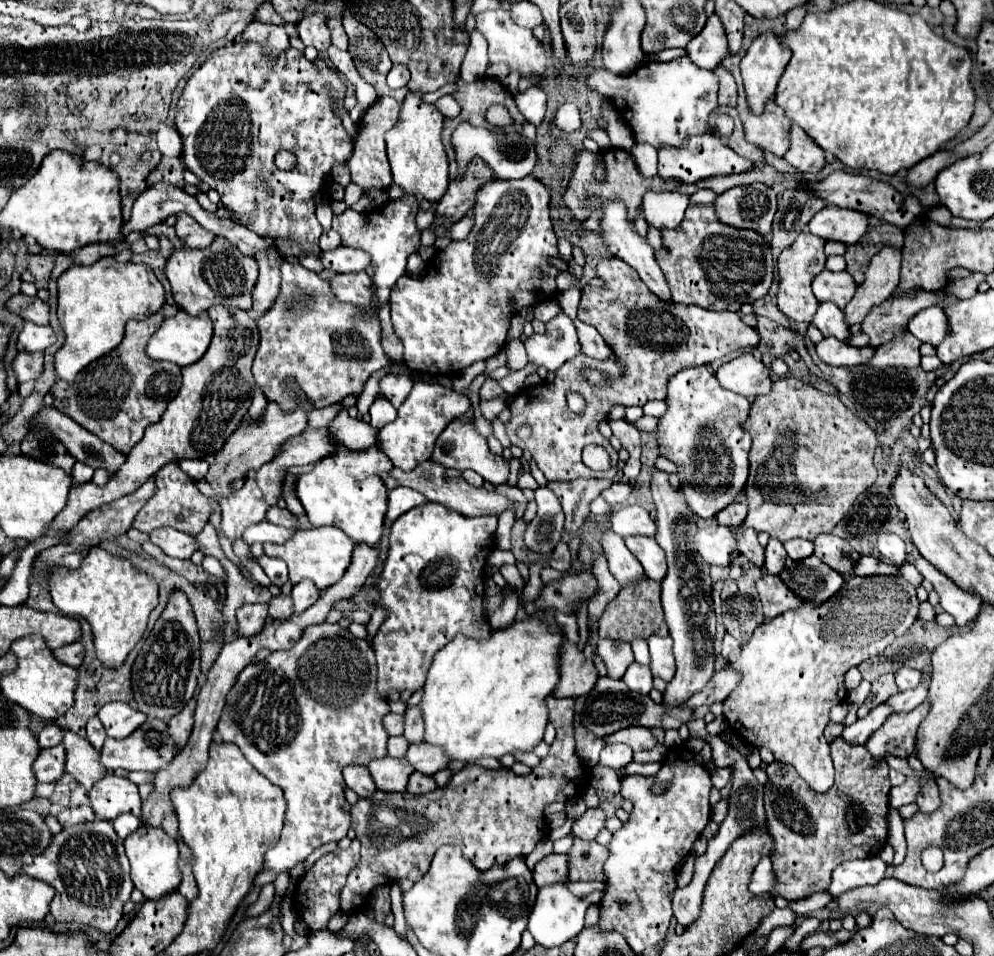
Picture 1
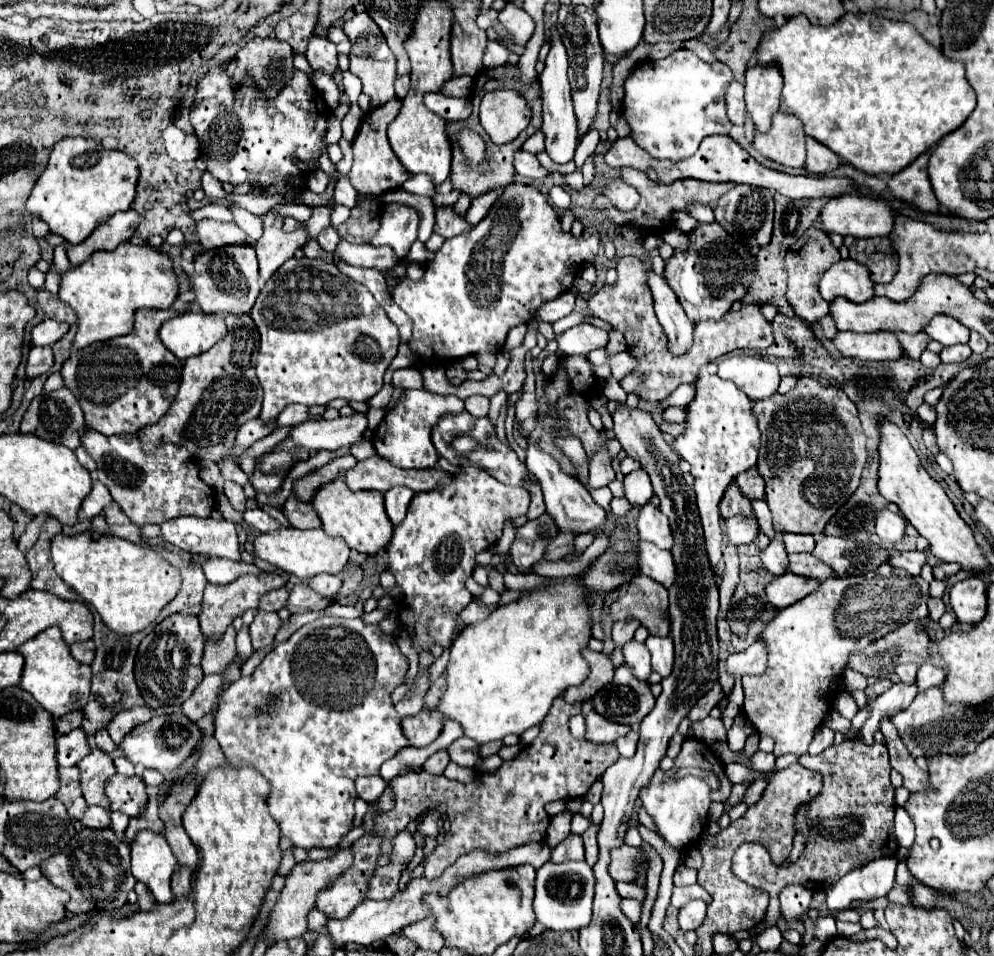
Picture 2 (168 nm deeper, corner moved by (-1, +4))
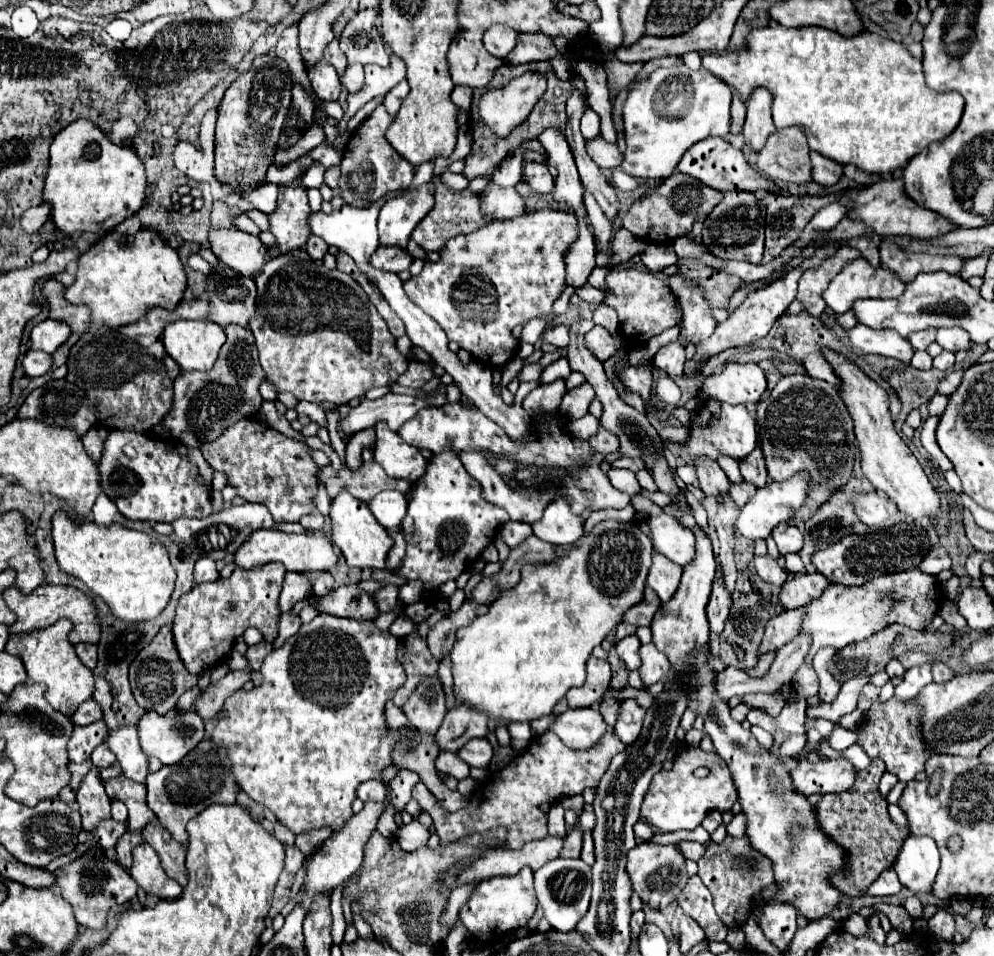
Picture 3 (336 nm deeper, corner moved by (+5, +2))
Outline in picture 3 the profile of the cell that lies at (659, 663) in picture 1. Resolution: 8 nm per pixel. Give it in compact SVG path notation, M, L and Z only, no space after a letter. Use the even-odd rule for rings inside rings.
M652 642L650 644L642 644L640 658L642 658L642 666L638 668L638 672L640 672L642 684L646 688L656 684L658 680L662 680L662 678L666 678L670 674L668 658L662 652L658 652L658 648L652 646Z

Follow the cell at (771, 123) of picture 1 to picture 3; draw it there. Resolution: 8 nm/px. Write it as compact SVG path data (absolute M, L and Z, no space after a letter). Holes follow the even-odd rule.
M800 128L776 130L758 154L758 170L770 180L784 180L794 184L812 182L810 148L806 134Z

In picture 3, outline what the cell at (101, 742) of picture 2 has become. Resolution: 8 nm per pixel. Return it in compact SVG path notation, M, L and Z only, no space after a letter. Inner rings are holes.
M106 742L92 752L92 762L94 762L94 766L98 766L98 768L108 768L108 766L114 766L114 764L116 764L116 758L114 758L114 754L108 750Z

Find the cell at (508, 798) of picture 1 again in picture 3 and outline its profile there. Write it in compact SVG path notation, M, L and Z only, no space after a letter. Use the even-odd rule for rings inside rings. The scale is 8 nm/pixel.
M610 730L598 740L598 746L592 746L590 750L572 750L564 746L564 742L554 732L546 732L534 738L528 750L524 754L518 754L504 770L494 776L492 782L478 788L480 796L472 796L466 808L458 812L440 808L438 800L430 794L424 782L418 782L418 786L414 786L414 798L420 798L420 808L432 816L440 840L446 844L462 840L474 832L486 832L504 824L508 826L508 848L522 848L526 842L542 840L544 836L548 836L548 814L540 812L540 804L558 802L562 794L582 794L584 788L598 786L614 754L622 752L624 748L626 746L622 746L620 738Z

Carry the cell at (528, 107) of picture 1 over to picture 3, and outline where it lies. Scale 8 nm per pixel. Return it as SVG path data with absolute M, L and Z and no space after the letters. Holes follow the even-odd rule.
M530 142L530 144L522 146L522 148L518 148L518 150L514 150L510 156L506 156L506 158L500 162L498 170L492 174L492 182L498 184L498 186L516 186L516 184L520 182L520 166L522 166L522 162L524 162L526 150L536 150L536 152L540 152L542 156L546 156L542 144Z

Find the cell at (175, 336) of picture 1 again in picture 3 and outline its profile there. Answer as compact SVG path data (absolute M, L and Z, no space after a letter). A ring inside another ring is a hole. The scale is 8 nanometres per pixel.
M176 320L164 330L166 352L184 372L210 370L224 342L224 328L210 320Z

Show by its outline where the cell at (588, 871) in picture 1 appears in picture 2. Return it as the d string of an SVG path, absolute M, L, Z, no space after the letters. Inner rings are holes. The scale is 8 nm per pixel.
M622 844L620 848L612 848L612 864L608 864L608 872L610 876L618 882L632 882L636 872L632 872L634 860L638 858L636 848L634 846L626 846Z

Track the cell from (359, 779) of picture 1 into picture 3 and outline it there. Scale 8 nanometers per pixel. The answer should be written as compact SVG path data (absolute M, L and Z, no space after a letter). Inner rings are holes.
M374 780L374 782L362 782L358 786L358 798L362 802L374 800L374 802L382 802L386 798L386 784L382 780Z

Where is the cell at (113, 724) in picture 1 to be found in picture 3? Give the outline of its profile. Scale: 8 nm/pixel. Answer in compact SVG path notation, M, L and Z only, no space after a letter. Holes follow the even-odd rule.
M120 726L108 736L108 746L114 752L122 774L134 782L146 782L148 758L142 754L136 726Z

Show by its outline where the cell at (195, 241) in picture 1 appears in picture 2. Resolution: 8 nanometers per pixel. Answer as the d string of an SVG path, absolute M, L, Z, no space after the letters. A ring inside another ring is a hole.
M200 220L196 222L196 234L198 242L204 250L220 248L224 244L244 244L250 242L250 238L234 224L234 222L216 222L216 220Z

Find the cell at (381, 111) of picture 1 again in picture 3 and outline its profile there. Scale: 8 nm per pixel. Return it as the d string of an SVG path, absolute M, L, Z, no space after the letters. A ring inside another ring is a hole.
M380 104L354 132L356 142L348 142L342 158L342 180L338 180L340 198L344 204L350 206L368 206L370 202L378 202L386 196L386 192L406 190L412 184L416 168L410 166L388 142L386 142L386 128L392 124L392 116Z

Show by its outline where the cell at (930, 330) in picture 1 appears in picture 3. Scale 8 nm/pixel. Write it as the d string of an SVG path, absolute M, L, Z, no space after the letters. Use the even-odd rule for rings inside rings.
M940 328L936 342L950 352L960 352L960 350L968 350L972 346L970 336L966 334L966 330L962 328Z

